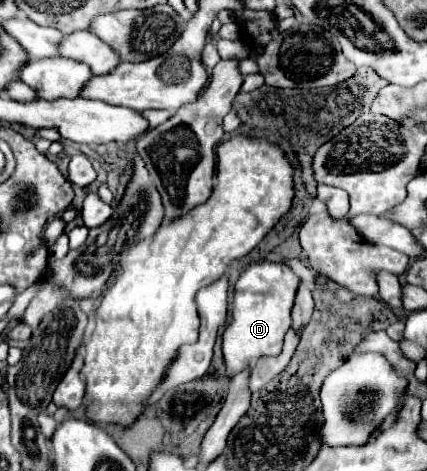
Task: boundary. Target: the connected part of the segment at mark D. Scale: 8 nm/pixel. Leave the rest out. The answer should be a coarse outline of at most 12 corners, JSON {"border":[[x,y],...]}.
{"border":[[251,263],[223,333],[229,377],[279,355],[297,277]]}

